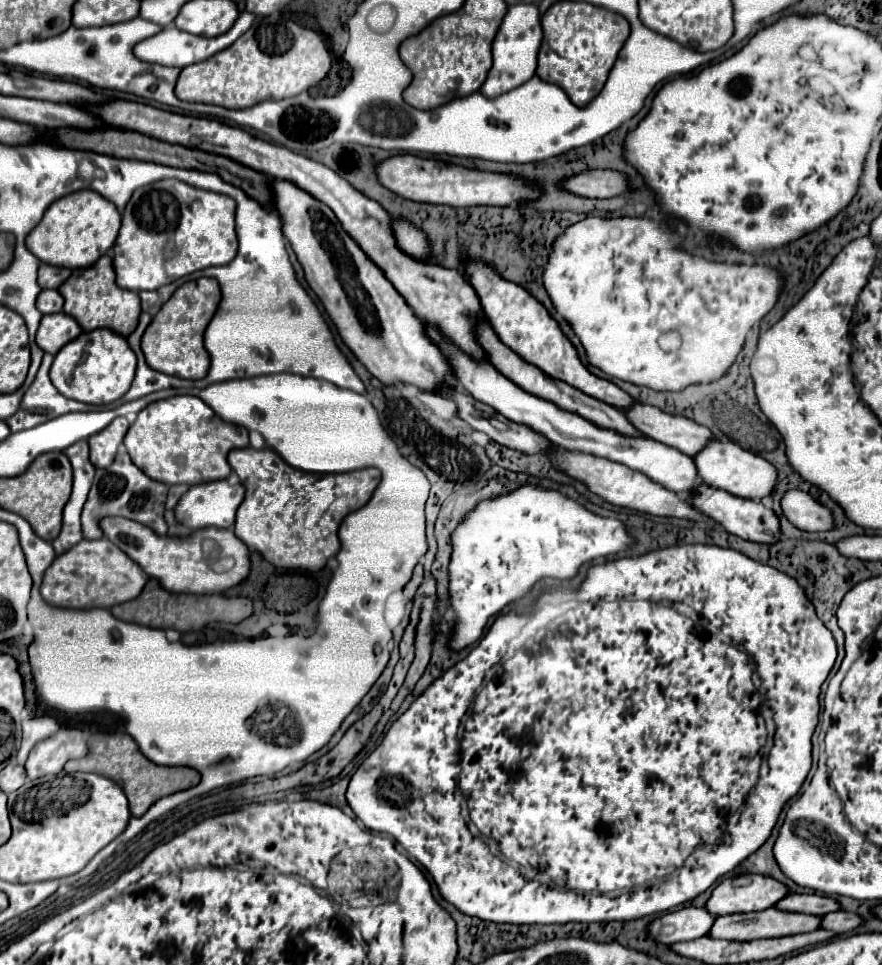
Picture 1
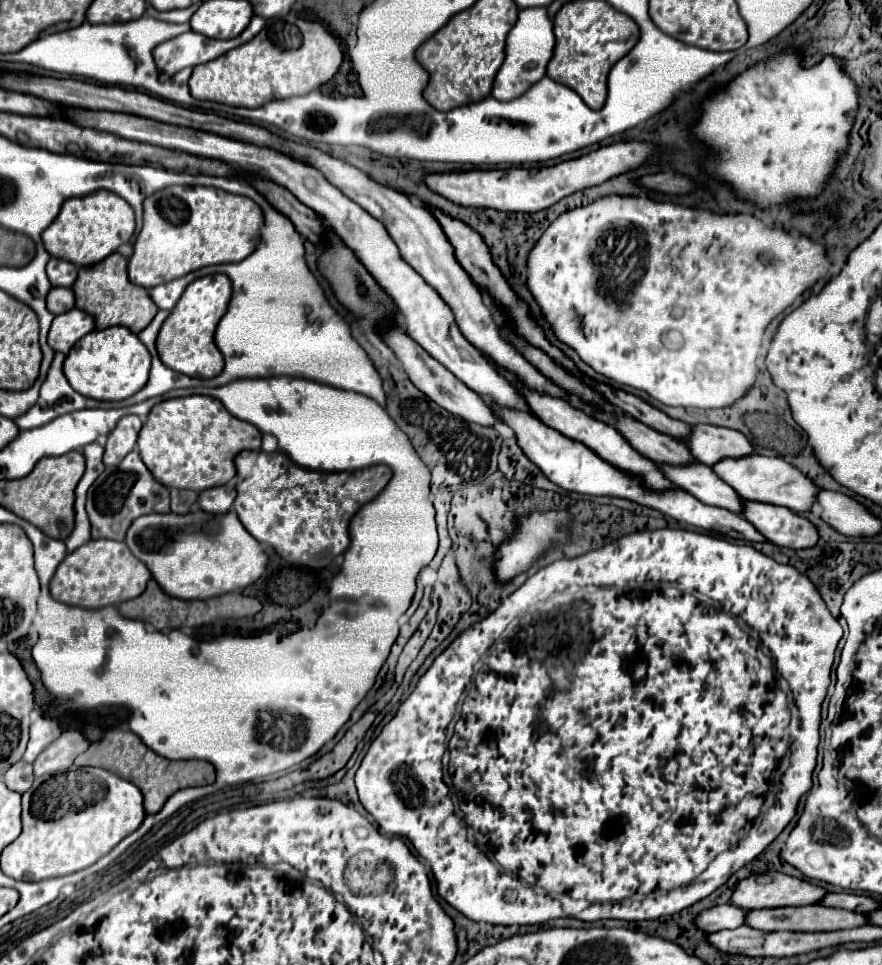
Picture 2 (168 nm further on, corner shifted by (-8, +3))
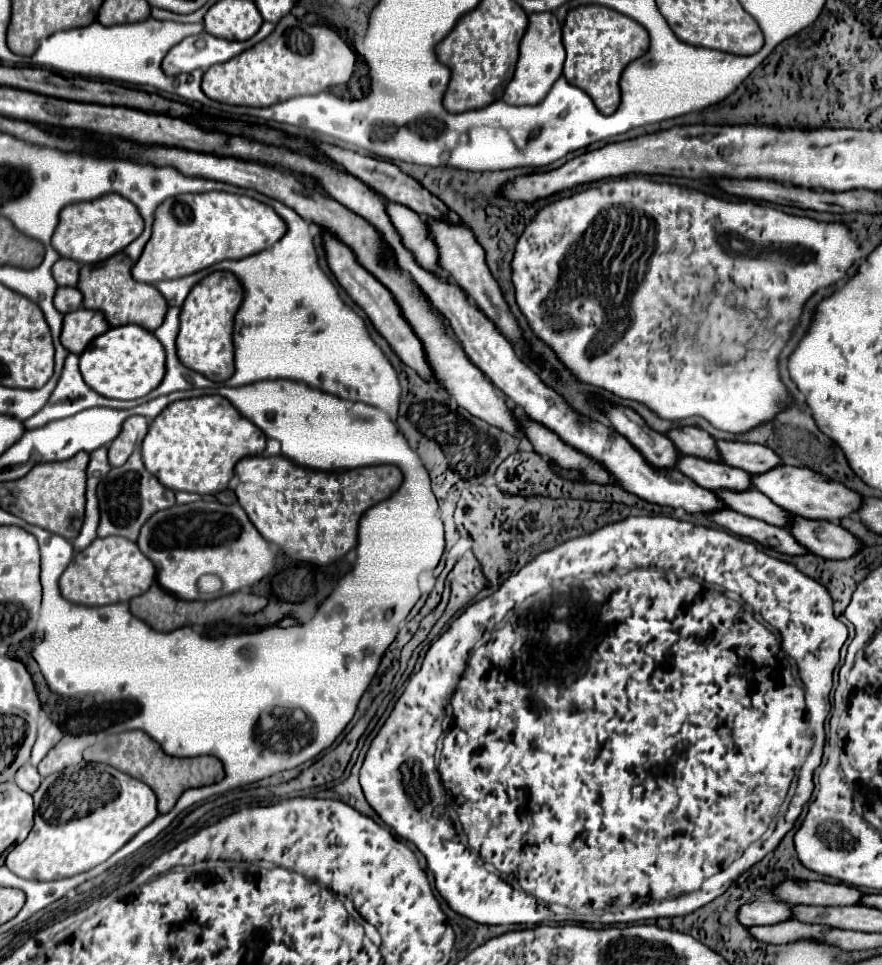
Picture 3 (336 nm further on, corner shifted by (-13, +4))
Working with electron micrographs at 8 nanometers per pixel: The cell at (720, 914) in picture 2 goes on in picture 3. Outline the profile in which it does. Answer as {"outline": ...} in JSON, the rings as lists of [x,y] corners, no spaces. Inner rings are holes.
{"outline":[[[754,900],[738,910],[738,922],[746,928],[758,924],[778,924],[790,918],[790,906],[778,900]]]}

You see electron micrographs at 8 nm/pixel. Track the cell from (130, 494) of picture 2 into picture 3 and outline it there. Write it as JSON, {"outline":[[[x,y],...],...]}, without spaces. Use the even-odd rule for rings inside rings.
{"outline":[[[140,450],[132,452],[132,456],[126,460],[126,464],[112,468],[96,486],[96,496],[100,502],[100,526],[98,536],[122,536],[128,540],[136,540],[142,524],[158,510],[172,508],[174,492],[170,488],[164,488],[144,466]]]}

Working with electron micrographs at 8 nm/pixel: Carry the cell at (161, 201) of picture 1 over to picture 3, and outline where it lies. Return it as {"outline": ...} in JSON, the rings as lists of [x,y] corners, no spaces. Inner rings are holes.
{"outline":[[[226,192],[166,198],[154,214],[152,236],[132,268],[134,280],[146,284],[182,278],[222,260],[238,260],[258,254],[278,242],[286,232],[284,220],[272,210],[272,206],[248,196]]]}

